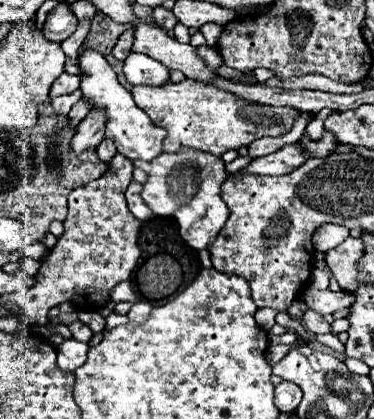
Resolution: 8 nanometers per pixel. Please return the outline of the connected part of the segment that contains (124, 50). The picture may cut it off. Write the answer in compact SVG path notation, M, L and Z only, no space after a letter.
M126 29L126 31L120 35L118 43L114 45L114 49L112 49L112 55L114 55L116 59L124 61L124 59L128 57L128 53L132 51L132 43L134 43L134 29Z

